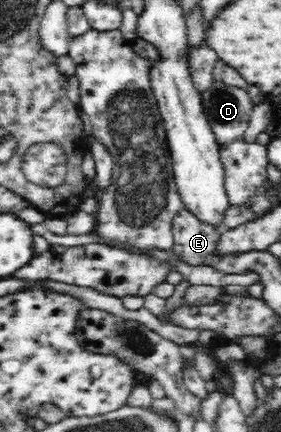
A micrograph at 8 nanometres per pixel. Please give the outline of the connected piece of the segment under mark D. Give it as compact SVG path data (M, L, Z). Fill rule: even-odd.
M212 76L206 90L199 92L201 106L217 141L232 142L249 127L255 106L247 89L236 88Z

